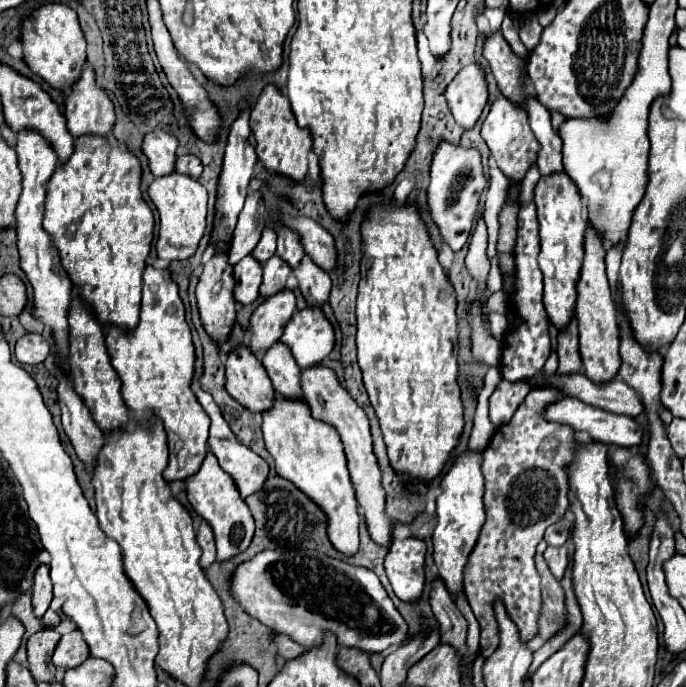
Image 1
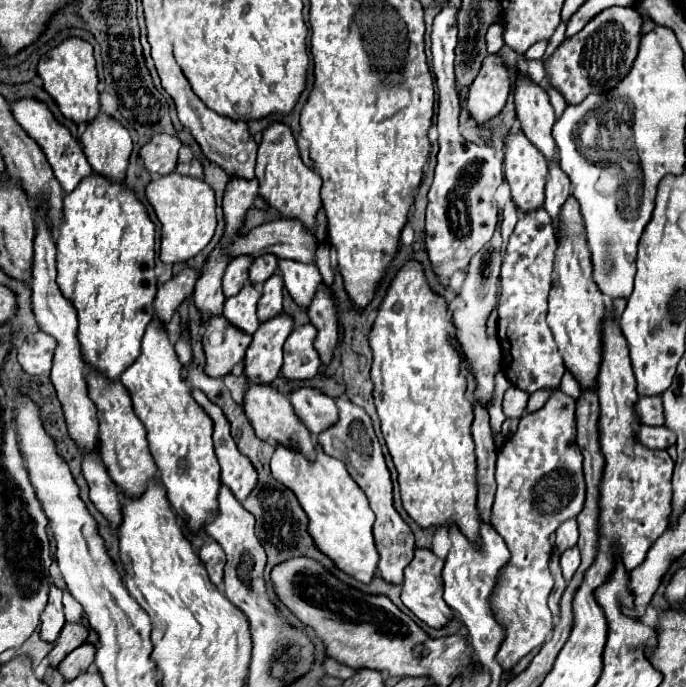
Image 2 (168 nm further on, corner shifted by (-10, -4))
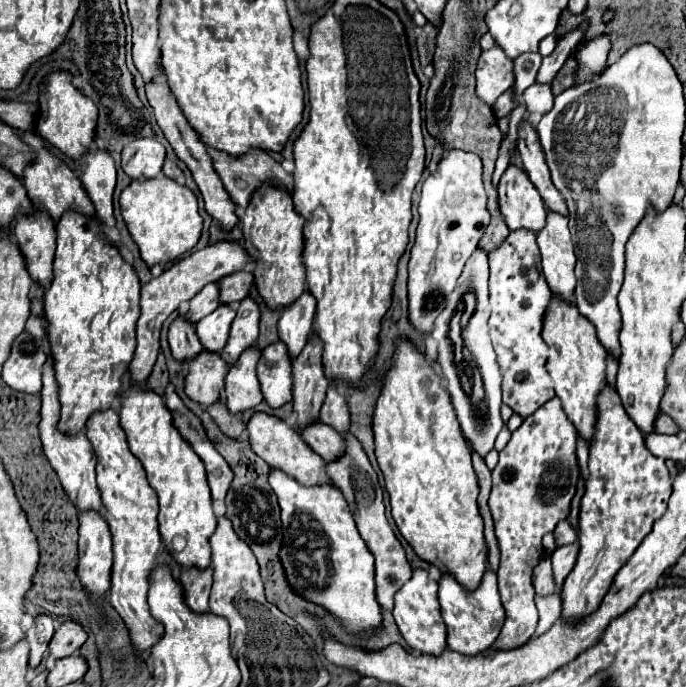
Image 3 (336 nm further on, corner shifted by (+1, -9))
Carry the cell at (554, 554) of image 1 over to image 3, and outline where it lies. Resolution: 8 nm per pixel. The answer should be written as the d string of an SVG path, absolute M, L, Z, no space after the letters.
M573 542L573 544L567 544L567 546L555 548L555 552L551 554L551 560L553 560L553 574L555 574L555 586L557 586L557 590L561 588L561 582L565 580L565 576L573 570L575 560L577 560L577 550L579 550L579 544Z

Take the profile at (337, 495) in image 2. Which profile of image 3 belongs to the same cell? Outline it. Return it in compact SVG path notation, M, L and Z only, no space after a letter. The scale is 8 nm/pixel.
M281 470L269 472L269 486L277 494L281 506L281 520L285 526L285 538L281 548L281 562L285 566L285 574L289 584L309 598L315 604L325 606L337 618L343 620L343 626L349 632L369 632L375 626L381 626L381 606L375 600L375 582L373 582L373 554L365 546L363 538L357 532L353 514L345 502L345 496L335 484L317 484L317 486L301 486L289 474Z

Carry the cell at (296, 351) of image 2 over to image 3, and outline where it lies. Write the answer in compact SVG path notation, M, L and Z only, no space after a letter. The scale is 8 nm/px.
M275 342L263 350L257 376L269 406L279 408L293 398L293 360L283 342Z

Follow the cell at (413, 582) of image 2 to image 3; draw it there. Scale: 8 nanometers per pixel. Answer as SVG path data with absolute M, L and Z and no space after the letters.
M415 568L413 576L403 584L403 588L395 594L395 606L393 616L399 626L399 632L407 640L407 644L421 652L421 654L441 654L447 646L447 628L439 614L439 602L437 602L437 582L427 576L423 568Z

